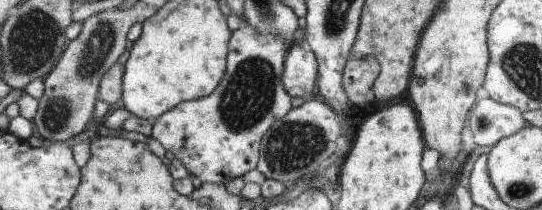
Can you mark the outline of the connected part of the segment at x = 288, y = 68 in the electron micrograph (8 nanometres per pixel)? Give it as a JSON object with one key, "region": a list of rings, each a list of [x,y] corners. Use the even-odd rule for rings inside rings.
{"region":[[[293,43],[283,61],[281,83],[289,97],[311,99],[313,85],[317,81],[317,59],[313,51],[303,51],[299,43]]]}

